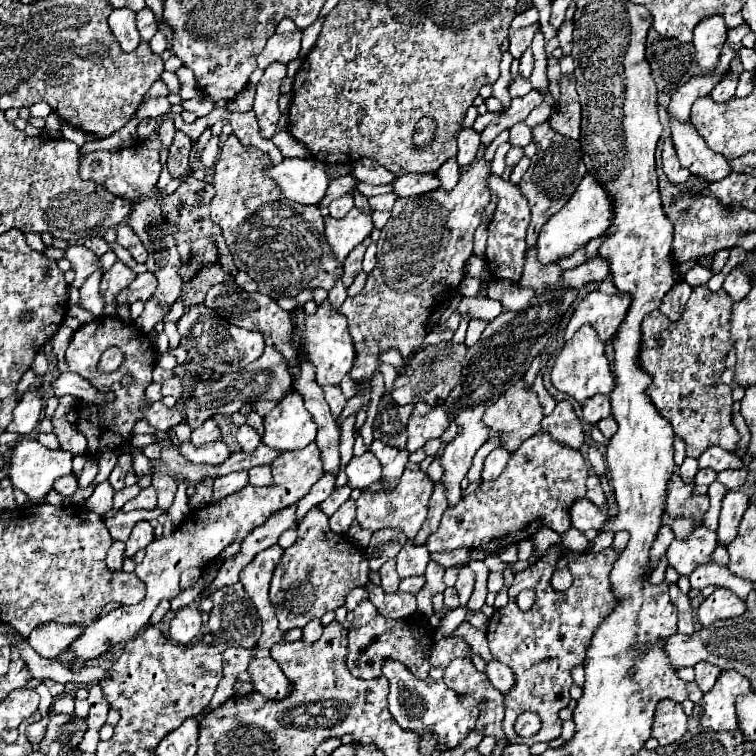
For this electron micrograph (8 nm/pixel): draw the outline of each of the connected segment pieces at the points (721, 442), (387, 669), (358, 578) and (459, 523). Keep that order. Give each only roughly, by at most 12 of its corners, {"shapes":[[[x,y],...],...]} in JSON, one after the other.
{"shapes":[[[693,288],[671,322],[643,320],[647,394],[699,458],[733,450],[731,386],[717,386],[731,298]],[[383,660],[399,726],[455,748],[479,710],[443,680]],[[313,506],[271,580],[279,628],[371,582],[365,554]],[[537,432],[443,512],[429,552],[571,528],[583,454]]]}

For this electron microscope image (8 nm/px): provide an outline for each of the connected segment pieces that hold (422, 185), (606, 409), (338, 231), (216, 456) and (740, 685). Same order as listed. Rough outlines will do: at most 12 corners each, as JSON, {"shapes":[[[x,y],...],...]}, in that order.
{"shapes":[[[407,174],[391,186],[399,198],[439,188],[431,174]],[[609,396],[583,402],[583,420],[597,424],[611,416]],[[353,208],[325,218],[325,238],[337,262],[373,230],[369,214]],[[223,440],[199,448],[187,442],[175,444],[195,464],[223,464],[231,454]],[[725,670],[703,694],[699,724],[707,732],[737,728],[735,698],[751,684]]]}

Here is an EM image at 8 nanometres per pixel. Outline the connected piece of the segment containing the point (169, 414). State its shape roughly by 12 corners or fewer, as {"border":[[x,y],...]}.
{"border":[[161,402],[143,410],[143,420],[153,430],[171,430],[183,422],[177,408]]}

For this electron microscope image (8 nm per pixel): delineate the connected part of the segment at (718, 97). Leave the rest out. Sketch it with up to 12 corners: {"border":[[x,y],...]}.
{"border":[[727,72],[711,90],[715,102],[725,102],[735,94],[737,74]]}

